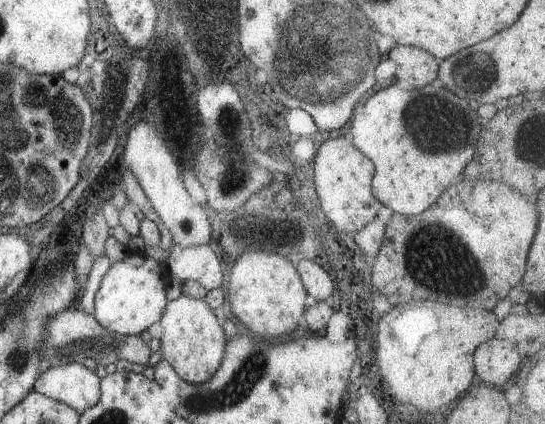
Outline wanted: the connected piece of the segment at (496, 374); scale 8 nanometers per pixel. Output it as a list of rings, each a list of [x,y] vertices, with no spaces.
[[[496,338],[479,345],[474,354],[474,373],[495,389],[504,389],[518,379],[526,366],[515,345]]]

